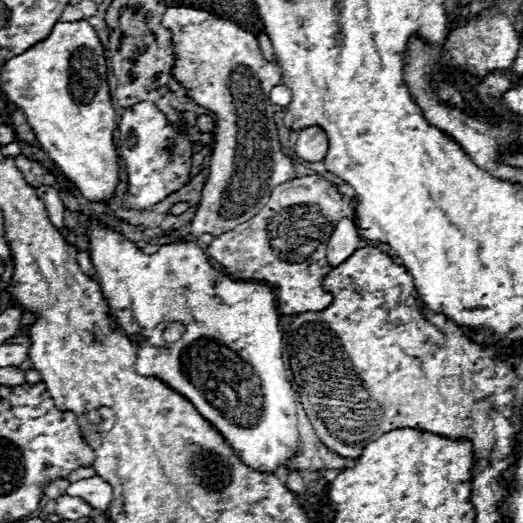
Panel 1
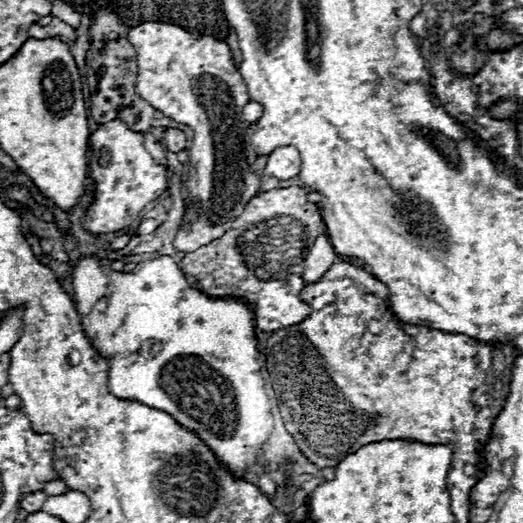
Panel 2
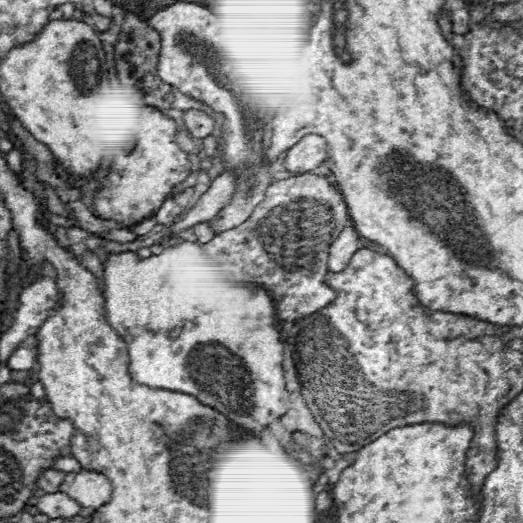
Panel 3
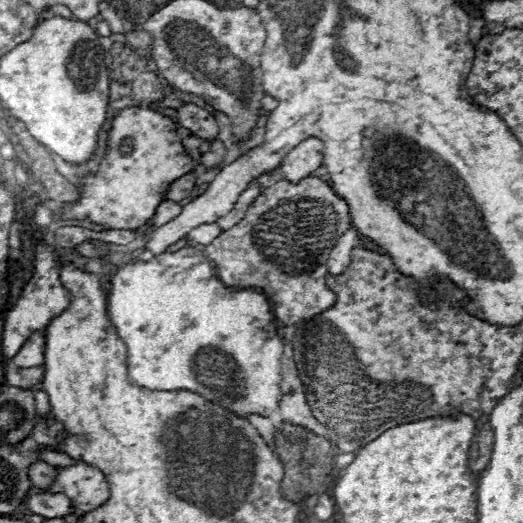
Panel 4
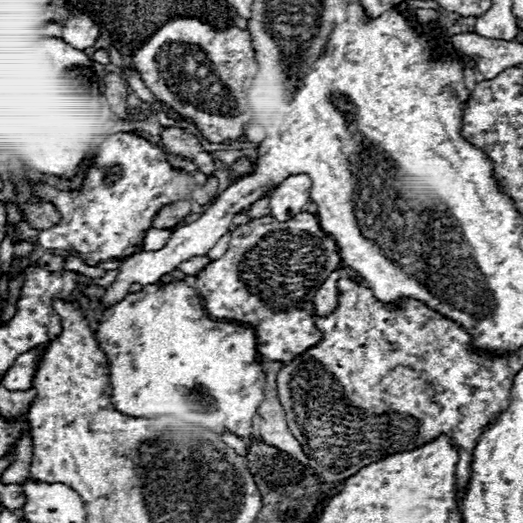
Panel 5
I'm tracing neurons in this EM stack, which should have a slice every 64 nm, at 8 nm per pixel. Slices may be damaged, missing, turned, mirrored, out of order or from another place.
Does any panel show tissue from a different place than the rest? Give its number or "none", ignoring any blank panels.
none

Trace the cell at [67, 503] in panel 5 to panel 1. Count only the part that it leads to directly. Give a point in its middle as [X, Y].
[97, 493]

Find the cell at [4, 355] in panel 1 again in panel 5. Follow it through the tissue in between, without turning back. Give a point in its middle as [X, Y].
[19, 377]

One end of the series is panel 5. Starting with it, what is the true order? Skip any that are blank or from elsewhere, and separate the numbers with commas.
5, 4, 3, 2, 1

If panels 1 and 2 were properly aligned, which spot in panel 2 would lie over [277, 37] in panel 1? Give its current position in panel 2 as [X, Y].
[250, 52]

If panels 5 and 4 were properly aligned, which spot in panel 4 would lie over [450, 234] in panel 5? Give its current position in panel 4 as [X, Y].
[461, 196]

